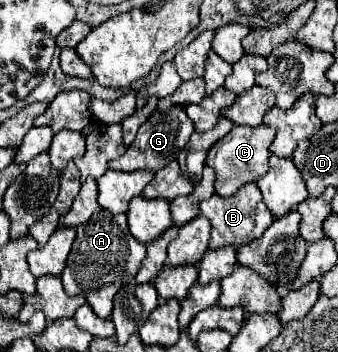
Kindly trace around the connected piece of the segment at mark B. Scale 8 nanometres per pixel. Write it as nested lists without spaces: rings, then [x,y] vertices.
[[[246,183],[238,193],[230,197],[220,197],[212,195],[210,199],[200,203],[200,213],[210,219],[212,223],[212,235],[210,235],[210,249],[218,249],[224,245],[246,245],[248,241],[254,239],[252,229],[254,229],[254,217],[258,203],[262,203],[262,193],[256,183]]]

